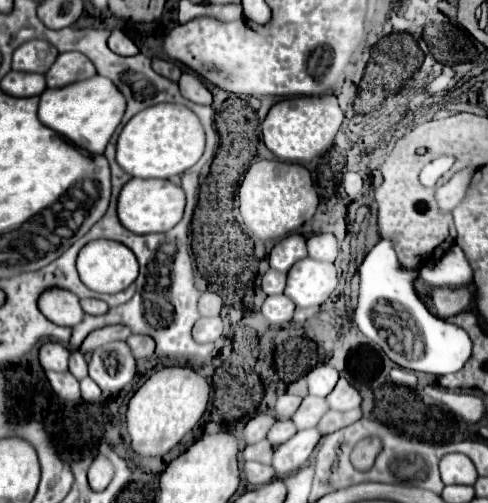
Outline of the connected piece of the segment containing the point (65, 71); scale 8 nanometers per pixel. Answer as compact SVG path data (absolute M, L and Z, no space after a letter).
M64 52L56 58L56 62L46 72L48 88L62 88L96 74L94 64L82 52Z

